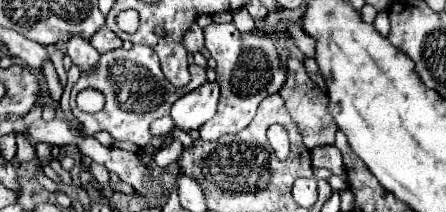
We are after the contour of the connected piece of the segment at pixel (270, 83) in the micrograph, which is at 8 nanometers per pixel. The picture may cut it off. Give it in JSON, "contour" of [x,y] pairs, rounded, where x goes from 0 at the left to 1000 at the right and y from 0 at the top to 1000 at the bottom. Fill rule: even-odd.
{"contour":[[[484,104],[457,132],[457,170],[462,170],[462,226],[489,292],[484,387],[493,406],[493,481],[484,547],[466,566],[457,594],[448,594],[444,623],[448,660],[480,670],[502,632],[529,632],[547,613],[565,575],[583,472],[628,425],[628,406],[641,377],[641,340],[614,226],[614,198],[601,170],[574,170],[570,151],[534,151],[525,113],[484,113]]]}

